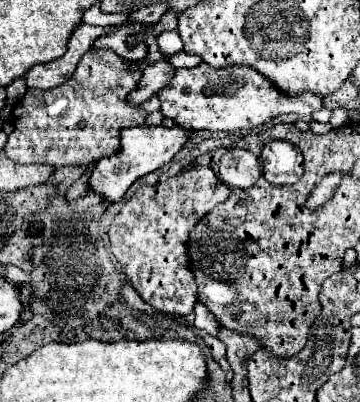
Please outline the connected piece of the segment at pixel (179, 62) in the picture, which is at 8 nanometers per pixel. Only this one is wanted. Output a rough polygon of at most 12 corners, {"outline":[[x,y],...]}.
{"outline":[[177,52],[169,58],[173,68],[193,68],[201,58]]}

